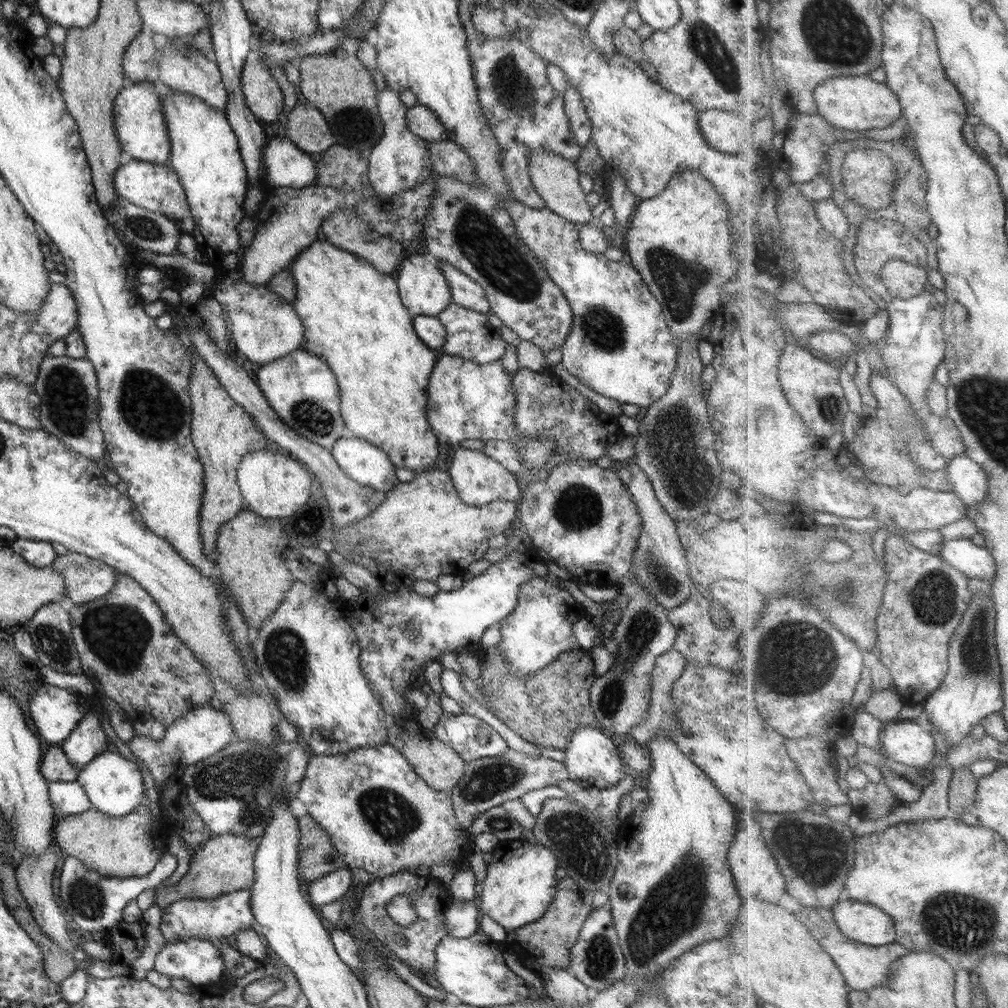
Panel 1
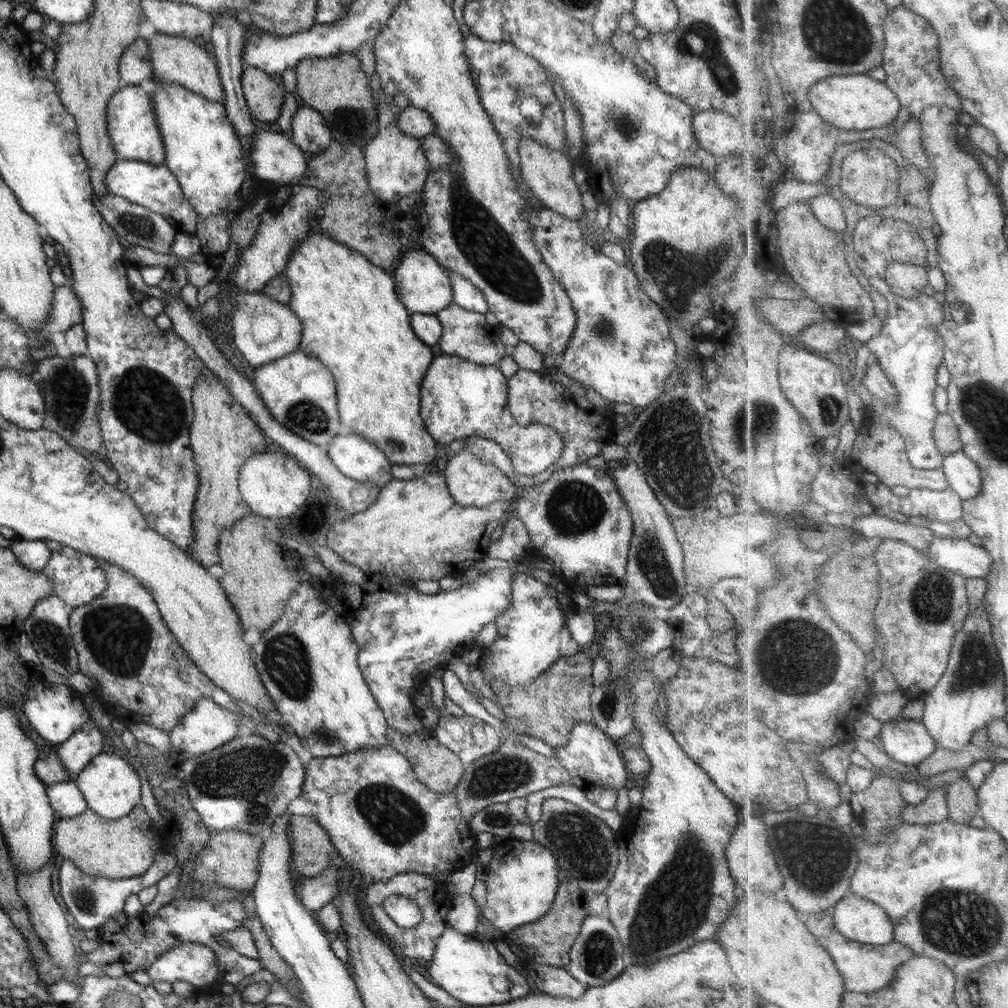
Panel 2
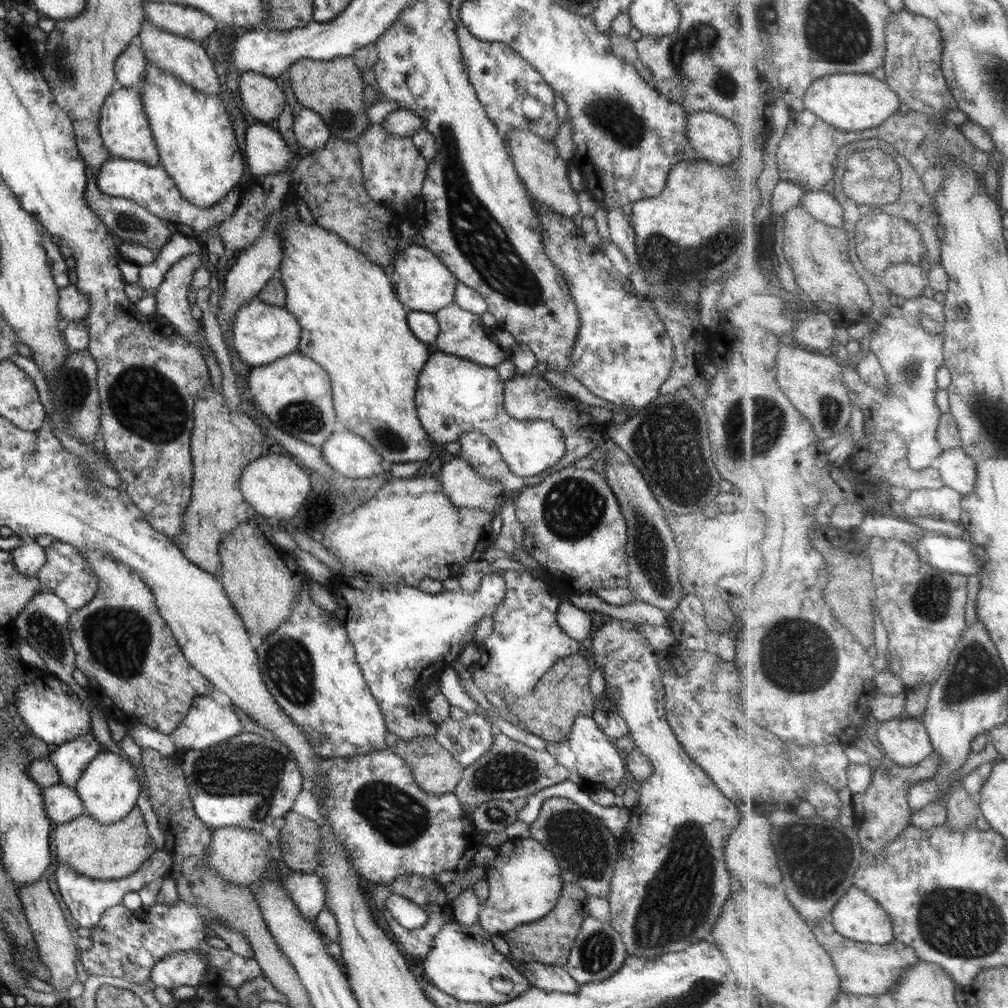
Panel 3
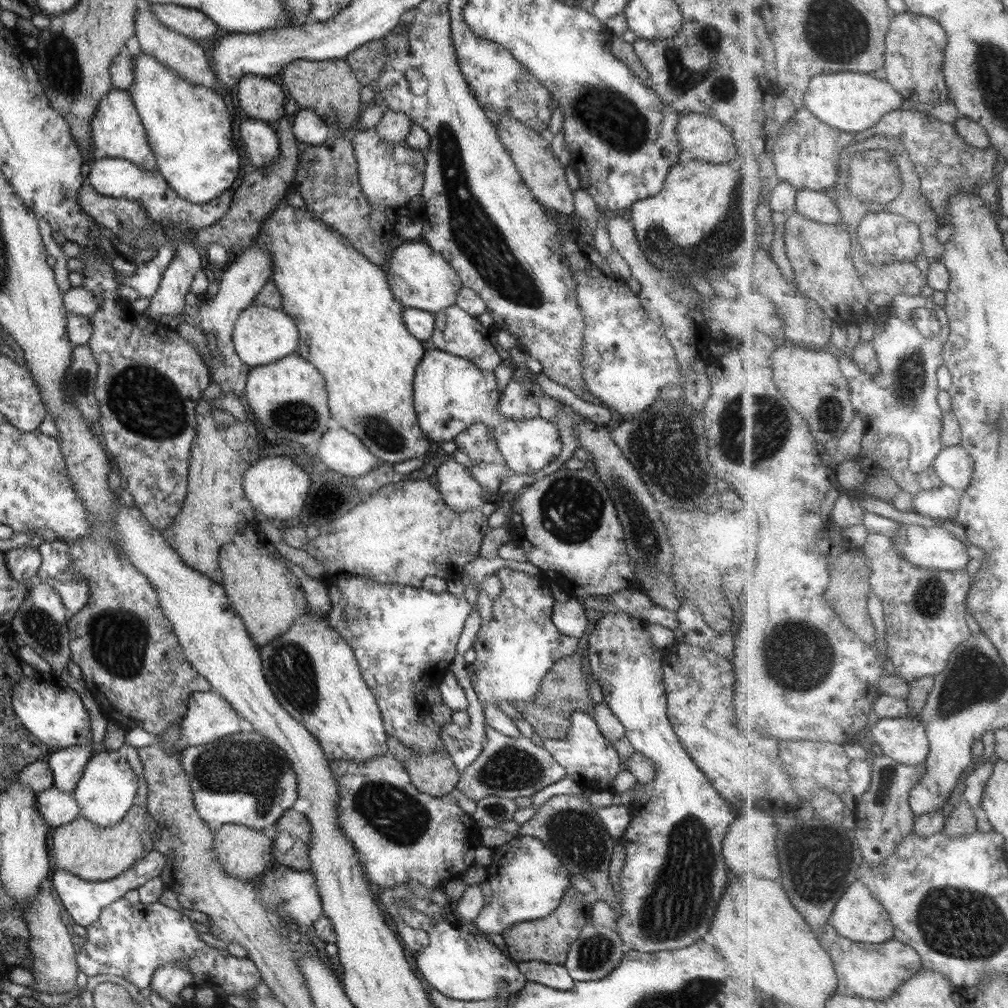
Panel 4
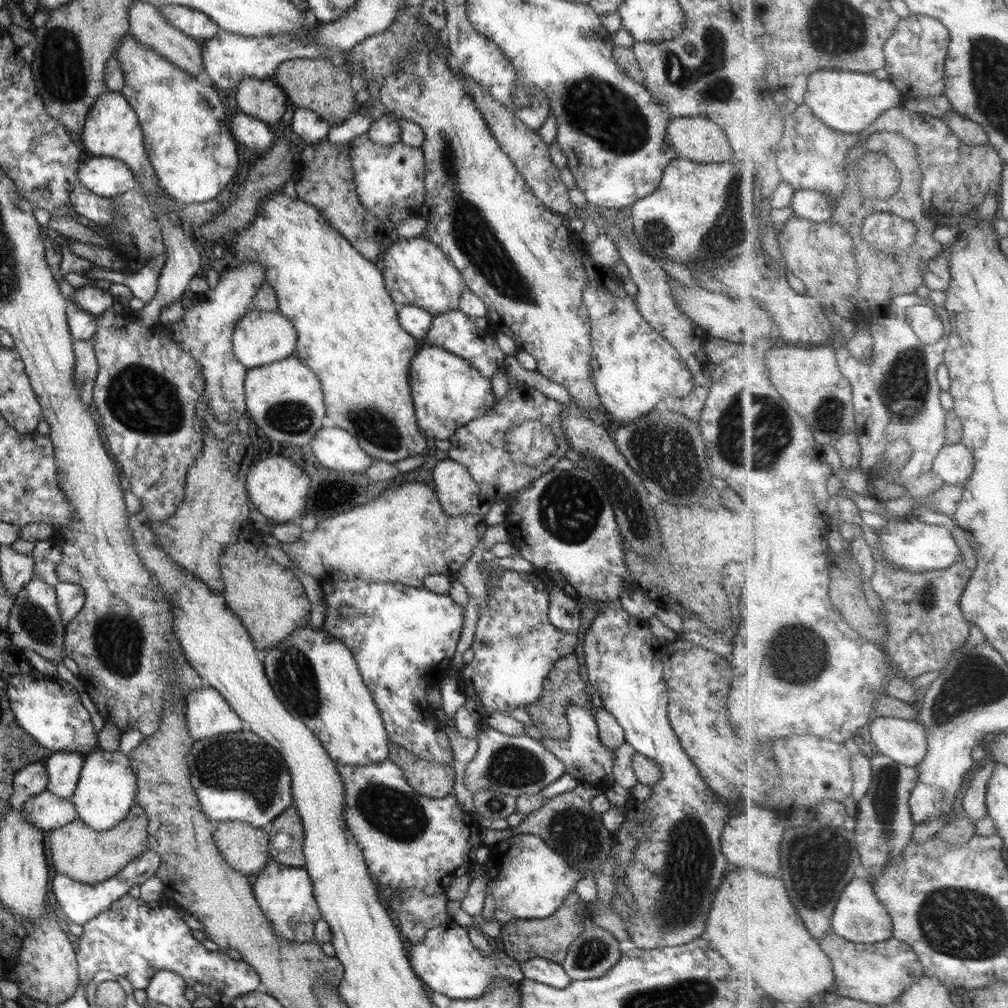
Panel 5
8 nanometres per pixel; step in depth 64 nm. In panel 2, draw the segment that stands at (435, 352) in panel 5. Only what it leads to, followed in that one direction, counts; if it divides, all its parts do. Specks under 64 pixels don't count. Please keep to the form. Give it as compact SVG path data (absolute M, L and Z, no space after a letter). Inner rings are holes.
M442 353L435 356L420 383L420 416L438 444L480 435L497 442L509 456L518 474L534 475L551 467L564 450L563 438L552 426L522 426L512 416L507 400L507 380L497 367L479 364Z

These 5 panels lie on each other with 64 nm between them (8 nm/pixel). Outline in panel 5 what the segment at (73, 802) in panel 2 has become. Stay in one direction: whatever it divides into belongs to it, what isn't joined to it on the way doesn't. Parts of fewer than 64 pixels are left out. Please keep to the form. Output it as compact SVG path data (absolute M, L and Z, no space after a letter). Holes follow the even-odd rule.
M47 790L24 802L24 815L34 827L44 832L56 830L78 819L72 801L62 800Z

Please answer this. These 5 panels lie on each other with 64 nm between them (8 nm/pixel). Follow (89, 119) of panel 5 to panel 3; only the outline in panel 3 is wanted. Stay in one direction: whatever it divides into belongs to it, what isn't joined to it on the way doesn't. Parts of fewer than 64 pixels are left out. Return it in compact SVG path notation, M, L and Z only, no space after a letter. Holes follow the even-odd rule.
M116 87L114 91L108 94L101 106L97 132L100 133L101 144L112 158L123 158L124 160L144 162L148 166L158 166L158 149L154 144L147 118L145 118L139 94L135 87Z

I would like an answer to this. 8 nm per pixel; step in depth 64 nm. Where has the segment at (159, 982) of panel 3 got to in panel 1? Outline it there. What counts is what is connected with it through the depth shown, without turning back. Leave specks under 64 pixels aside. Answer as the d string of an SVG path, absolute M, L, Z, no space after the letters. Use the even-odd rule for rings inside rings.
M186 938L167 943L154 956L154 970L168 978L185 978L194 985L216 984L225 972L219 942L205 938Z

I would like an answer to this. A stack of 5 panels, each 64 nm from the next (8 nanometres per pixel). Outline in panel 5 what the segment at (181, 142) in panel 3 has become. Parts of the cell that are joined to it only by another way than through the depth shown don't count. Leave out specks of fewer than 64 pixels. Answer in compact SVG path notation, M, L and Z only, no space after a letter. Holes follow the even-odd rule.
M131 34L126 35L115 48L113 57L118 59L124 73L124 88L120 91L137 114L143 132L144 148L165 194L182 204L200 204L216 198L236 175L240 162L238 144L228 126L226 107L222 105L215 87L207 81L188 74L168 62Z

